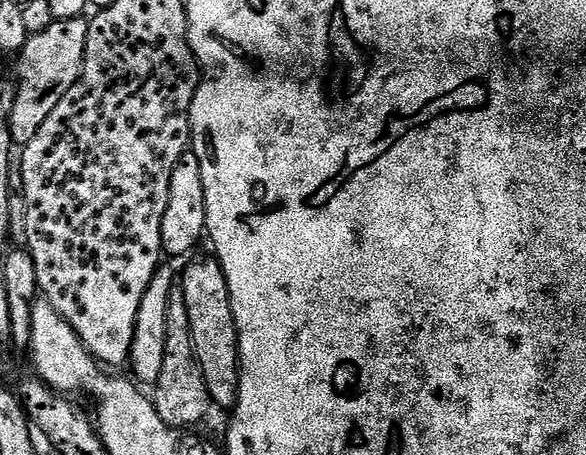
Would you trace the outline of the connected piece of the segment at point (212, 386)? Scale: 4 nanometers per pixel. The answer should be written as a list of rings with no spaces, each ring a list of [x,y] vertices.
[[[189,260],[179,278],[179,288],[184,291],[186,313],[190,315],[190,335],[202,375],[206,379],[208,395],[213,406],[221,405],[227,411],[235,410],[240,382],[240,352],[238,331],[234,323],[234,311],[230,303],[230,291],[224,268],[219,260]]]

